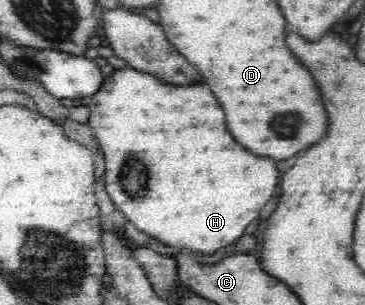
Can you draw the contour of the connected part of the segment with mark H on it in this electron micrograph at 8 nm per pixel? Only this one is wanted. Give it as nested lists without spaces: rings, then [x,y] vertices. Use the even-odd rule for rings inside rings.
[[[124,65],[121,68],[114,69],[109,76],[103,78],[103,84],[92,97],[92,101],[88,104],[90,107],[89,125],[100,142],[100,148],[106,160],[106,178],[104,178],[106,188],[113,204],[123,214],[126,214],[128,220],[132,220],[138,230],[162,240],[168,246],[176,246],[176,248],[190,248],[190,250],[198,250],[198,253],[213,254],[222,248],[228,246],[230,242],[234,242],[236,238],[240,238],[242,230],[256,218],[260,216],[260,210],[266,202],[270,202],[276,192],[278,192],[278,184],[280,184],[280,174],[276,170],[276,162],[268,160],[266,156],[252,156],[246,148],[240,148],[240,144],[236,144],[236,140],[232,138],[232,134],[226,128],[226,116],[224,110],[220,108],[220,104],[216,104],[216,98],[212,98],[212,92],[208,88],[208,84],[204,86],[186,86],[186,88],[164,88],[154,76],[145,72],[137,71],[130,65]]]

